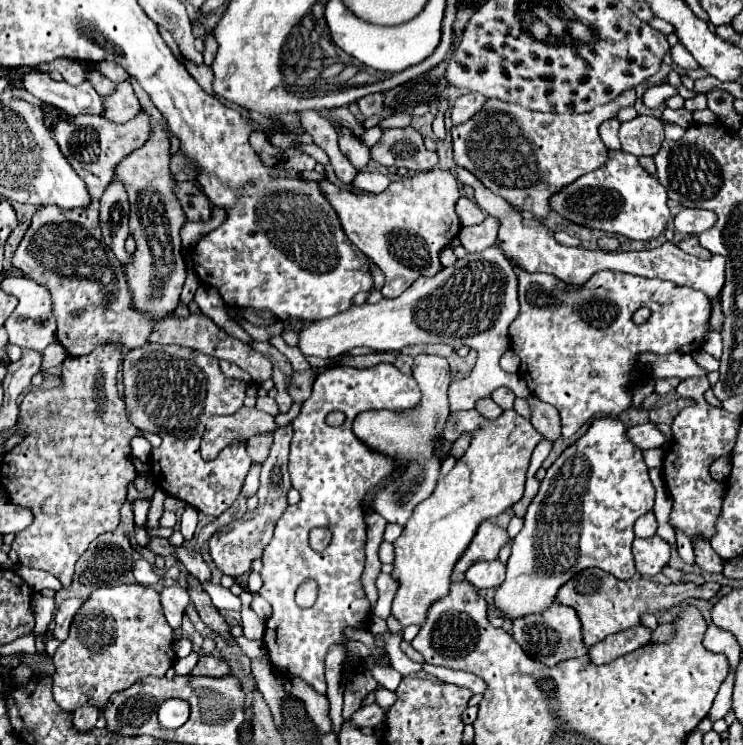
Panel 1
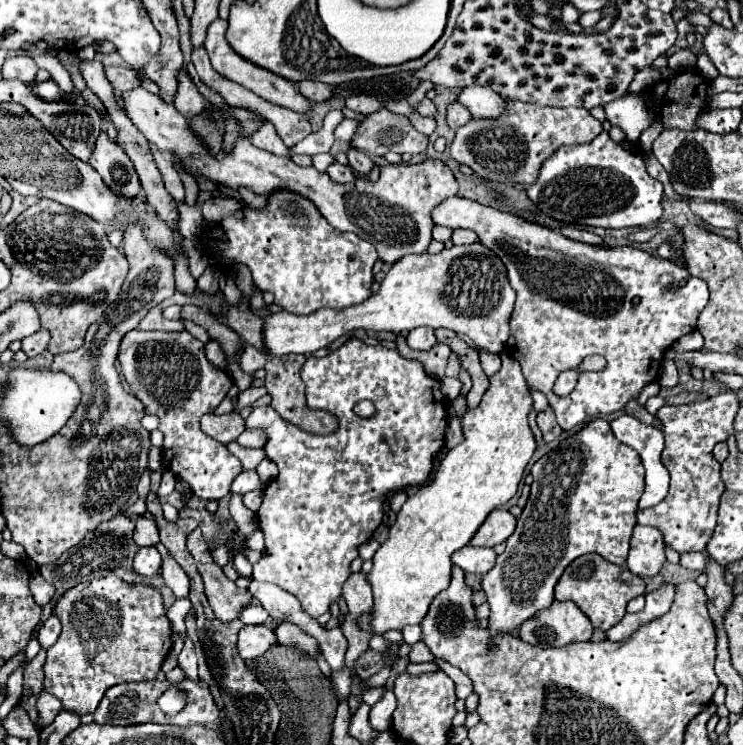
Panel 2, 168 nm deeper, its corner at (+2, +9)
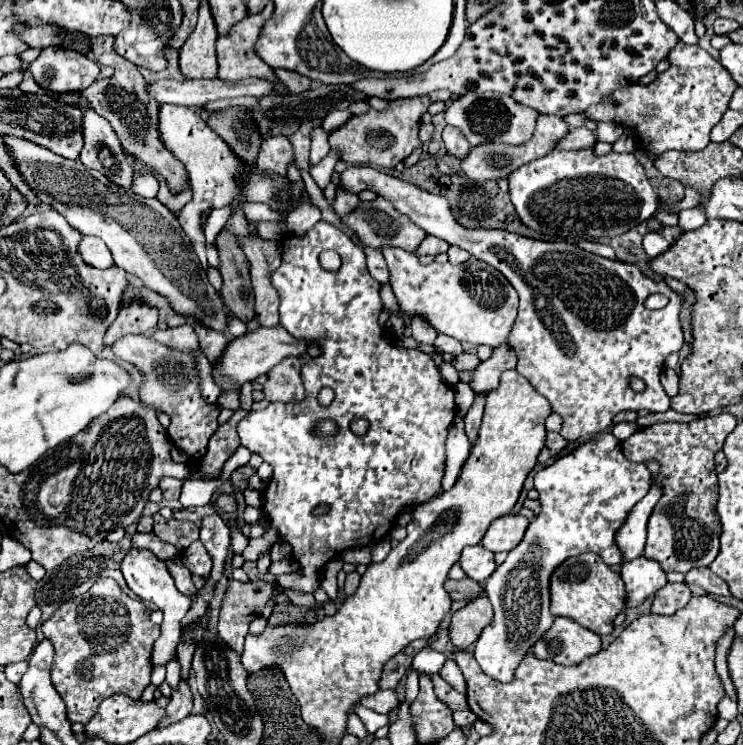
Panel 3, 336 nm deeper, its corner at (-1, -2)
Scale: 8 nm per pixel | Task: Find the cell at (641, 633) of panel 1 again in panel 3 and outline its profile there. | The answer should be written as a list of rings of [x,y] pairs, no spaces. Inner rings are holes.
[[[667,584],[655,594],[651,612],[669,616],[669,614],[677,612],[679,608],[683,608],[689,602],[689,598],[691,598],[691,592],[685,584]]]

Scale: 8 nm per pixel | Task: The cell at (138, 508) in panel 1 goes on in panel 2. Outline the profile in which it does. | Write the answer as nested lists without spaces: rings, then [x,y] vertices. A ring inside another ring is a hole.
[[[138,517],[138,521],[136,521],[136,529],[134,529],[132,539],[134,539],[140,547],[160,543],[158,529],[152,529],[152,523],[150,523],[150,521],[146,521],[144,517]]]

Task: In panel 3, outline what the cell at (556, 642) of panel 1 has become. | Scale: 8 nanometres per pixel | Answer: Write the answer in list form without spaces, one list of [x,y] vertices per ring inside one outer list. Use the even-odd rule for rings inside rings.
[[[555,618],[549,632],[545,632],[545,636],[533,646],[537,658],[567,666],[579,664],[583,658],[599,650],[601,638],[569,618]]]

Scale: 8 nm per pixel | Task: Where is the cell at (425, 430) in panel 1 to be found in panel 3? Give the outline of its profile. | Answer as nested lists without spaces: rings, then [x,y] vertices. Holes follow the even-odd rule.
[[[415,318],[413,324],[411,324],[411,330],[413,330],[413,338],[419,342],[419,344],[433,344],[435,338],[437,338],[437,330],[433,330],[425,320],[421,318]]]

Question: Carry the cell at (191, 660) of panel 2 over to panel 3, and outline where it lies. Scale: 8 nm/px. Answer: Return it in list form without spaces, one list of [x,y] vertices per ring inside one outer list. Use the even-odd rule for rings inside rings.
[[[181,678],[179,686],[173,690],[171,702],[167,706],[167,714],[169,714],[169,720],[165,720],[159,728],[165,728],[165,726],[169,726],[173,722],[179,722],[179,720],[193,714],[193,694],[191,694],[189,684],[187,684],[185,678]]]

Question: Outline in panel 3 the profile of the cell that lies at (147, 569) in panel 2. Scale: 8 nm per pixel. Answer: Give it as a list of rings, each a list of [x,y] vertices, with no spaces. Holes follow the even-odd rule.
[[[131,548],[131,552],[125,556],[123,564],[121,564],[121,572],[129,584],[129,588],[139,594],[141,600],[151,600],[163,614],[163,624],[161,624],[161,636],[159,640],[155,642],[153,646],[153,664],[167,664],[173,656],[175,656],[175,648],[177,648],[177,642],[179,642],[179,636],[181,636],[181,620],[185,618],[187,610],[191,608],[191,598],[183,596],[175,584],[173,584],[173,578],[171,574],[167,572],[165,568],[165,562],[159,560],[153,552],[149,550],[137,550],[137,548]]]

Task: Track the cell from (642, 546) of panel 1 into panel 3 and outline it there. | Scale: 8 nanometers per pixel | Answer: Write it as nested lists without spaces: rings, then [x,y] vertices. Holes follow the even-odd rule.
[[[645,554],[637,560],[629,560],[621,568],[621,578],[629,596],[629,606],[639,606],[647,596],[655,594],[667,584],[667,574],[655,560],[649,560]]]

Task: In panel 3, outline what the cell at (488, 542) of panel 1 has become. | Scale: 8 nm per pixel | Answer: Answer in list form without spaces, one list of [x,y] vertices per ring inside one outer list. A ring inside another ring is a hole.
[[[521,514],[497,518],[489,526],[487,534],[483,536],[481,546],[491,550],[491,552],[503,552],[503,550],[509,552],[521,542],[521,538],[523,538],[523,534],[527,530],[527,524],[529,524],[529,520],[523,518]]]

